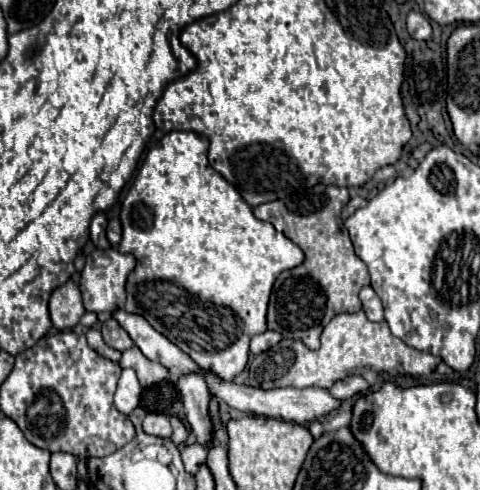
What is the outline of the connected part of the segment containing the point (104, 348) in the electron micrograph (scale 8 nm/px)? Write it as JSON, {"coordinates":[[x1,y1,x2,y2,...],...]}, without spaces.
{"coordinates":[[90,328,90,330,86,332,86,338,88,338,88,344,90,344,98,354,102,354,104,358,110,358,110,360,114,360,114,362,120,360,120,352,114,350,114,348,110,348,110,346,102,340,102,334,100,334,96,328]]}

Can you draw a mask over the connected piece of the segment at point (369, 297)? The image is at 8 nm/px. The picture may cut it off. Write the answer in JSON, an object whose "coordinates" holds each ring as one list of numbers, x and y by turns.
{"coordinates":[[366,286,360,292,360,300,362,300,362,310,366,312,366,316,372,322,382,322,384,320,384,306,382,306,380,298,376,296,376,292,370,286]]}

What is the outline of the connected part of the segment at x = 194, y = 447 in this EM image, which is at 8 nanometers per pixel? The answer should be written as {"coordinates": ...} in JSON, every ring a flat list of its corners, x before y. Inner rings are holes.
{"coordinates":[[190,444,190,446,182,446,182,460,184,466,190,474,196,474,198,466,206,462,206,448,202,444]]}

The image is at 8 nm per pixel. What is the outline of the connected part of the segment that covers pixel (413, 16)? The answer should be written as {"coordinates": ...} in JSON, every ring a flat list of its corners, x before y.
{"coordinates":[[410,12,406,24,408,24,410,36,416,38,416,40,428,40,432,36,430,22,428,22,428,18,422,12]]}

